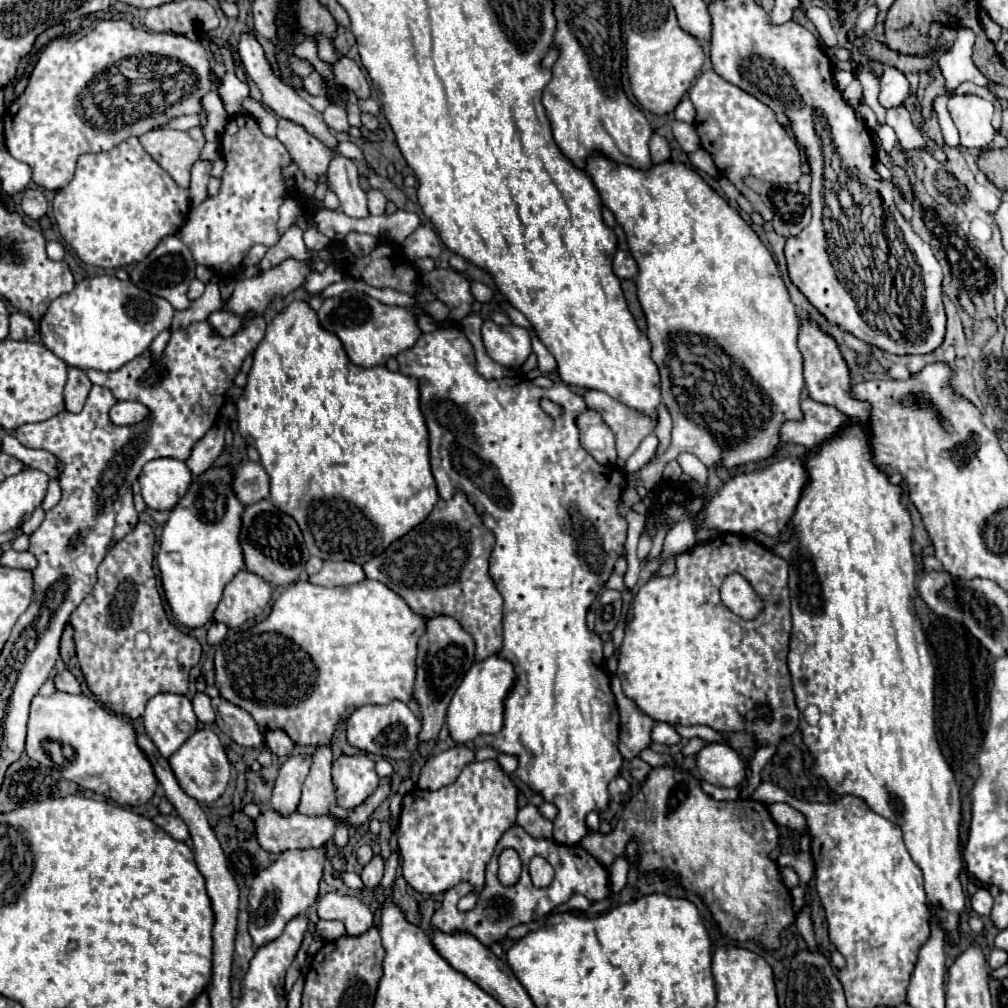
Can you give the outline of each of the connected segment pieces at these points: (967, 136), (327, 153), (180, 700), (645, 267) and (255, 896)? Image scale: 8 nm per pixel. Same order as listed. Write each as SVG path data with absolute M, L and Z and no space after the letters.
M951 96L949 114L959 130L961 146L983 150L993 140L995 128L991 126L991 102L979 96Z
M285 118L279 120L277 138L285 144L291 160L297 164L303 176L313 182L317 182L327 172L327 164L335 156L335 152L307 134L299 124Z
M157 694L147 702L143 726L161 756L169 758L197 730L197 716L187 696Z
M593 156L587 162L587 174L591 176L593 184L597 186L603 204L615 214L615 220L623 226L625 234L627 234L627 242L629 242L629 250L635 256L635 262L639 266L639 276L637 276L637 296L639 302L643 306L645 318L647 318L647 338L653 344L653 362L659 368L661 374L661 394L663 394L663 404L667 406L669 414L673 416L673 432L671 432L671 446L669 450L659 458L659 460L651 460L649 464L645 464L641 470L637 472L627 472L625 480L629 488L637 488L643 486L647 490L653 490L657 486L657 482L661 480L663 468L669 460L677 458L681 452L691 452L695 454L707 468L725 468L725 470L737 470L745 464L755 464L761 460L771 458L779 448L781 448L781 440L779 440L779 428L785 420L803 420L803 410L799 406L801 402L801 390L805 386L803 382L803 356L797 348L797 334L799 334L799 318L795 312L795 304L791 302L787 288L781 280L781 274L777 270L777 264L771 256L771 252L761 244L759 236L751 230L751 226L739 216L739 212L735 208L731 208L717 192L713 192L707 182L695 172L689 170L683 164L677 162L663 162L653 166L651 170L643 172L643 170L635 170L631 166L625 164L615 164L609 158L601 158L601 156Z
M309 848L309 850L287 850L279 856L277 862L273 862L269 868L259 872L249 888L249 904L251 904L251 914L249 914L249 932L253 938L255 948L261 948L269 944L271 940L279 938L283 934L283 928L287 926L289 920L295 916L303 914L315 900L319 892L319 880L323 876L323 860L325 860L325 848Z

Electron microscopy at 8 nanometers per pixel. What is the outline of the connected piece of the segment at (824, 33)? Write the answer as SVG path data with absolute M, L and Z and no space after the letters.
M817 6L807 8L807 18L813 22L813 26L817 28L817 32L821 34L821 38L823 38L823 42L827 46L839 46L839 42L835 38L835 32L831 28L829 16L827 16L827 12L823 8L817 8Z

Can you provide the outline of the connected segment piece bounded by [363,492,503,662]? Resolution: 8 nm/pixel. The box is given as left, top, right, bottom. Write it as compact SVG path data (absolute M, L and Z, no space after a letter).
M465 494L439 500L425 522L395 540L383 554L363 564L365 576L383 582L399 594L409 608L423 616L451 616L475 640L475 660L481 662L501 650L503 598L489 578L489 556L495 546L493 534L483 526Z

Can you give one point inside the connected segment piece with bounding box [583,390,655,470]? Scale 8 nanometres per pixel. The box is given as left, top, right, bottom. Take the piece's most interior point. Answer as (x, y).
(630, 427)

